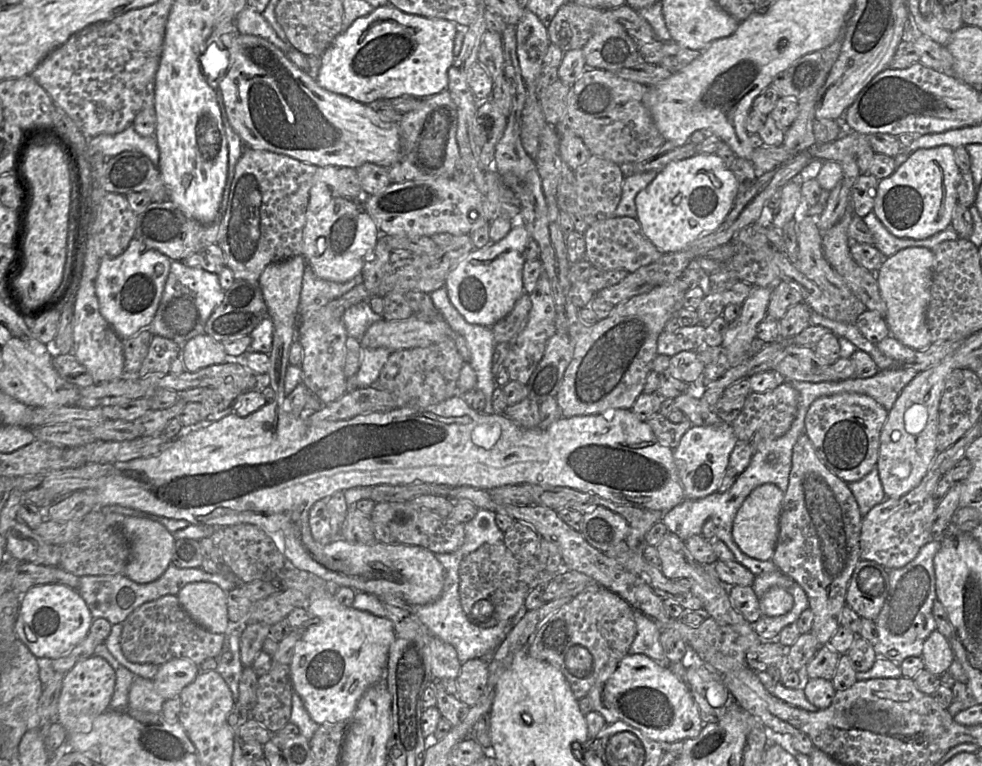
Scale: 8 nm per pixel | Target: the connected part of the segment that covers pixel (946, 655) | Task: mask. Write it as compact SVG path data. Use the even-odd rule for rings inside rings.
M938 629L925 640L922 659L926 670L937 676L945 673L955 659L949 641Z

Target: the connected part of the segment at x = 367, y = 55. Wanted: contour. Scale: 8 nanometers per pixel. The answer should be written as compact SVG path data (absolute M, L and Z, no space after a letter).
M391 4L377 7L370 14L357 18L323 52L315 80L324 89L363 104L384 98L433 96L447 90L448 70L455 60L453 48L457 31L458 25L446 19L408 14Z

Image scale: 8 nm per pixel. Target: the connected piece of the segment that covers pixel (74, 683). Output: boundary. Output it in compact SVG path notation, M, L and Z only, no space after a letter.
M96 655L77 662L64 674L56 721L64 727L67 735L88 733L91 730L94 719L110 708L115 681L116 674L112 666Z

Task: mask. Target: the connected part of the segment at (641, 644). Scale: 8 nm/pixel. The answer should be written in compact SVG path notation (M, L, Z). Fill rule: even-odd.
M634 611L634 619L637 634L628 654L642 654L659 664L671 664L661 646L660 637L662 630L658 625L639 611Z

